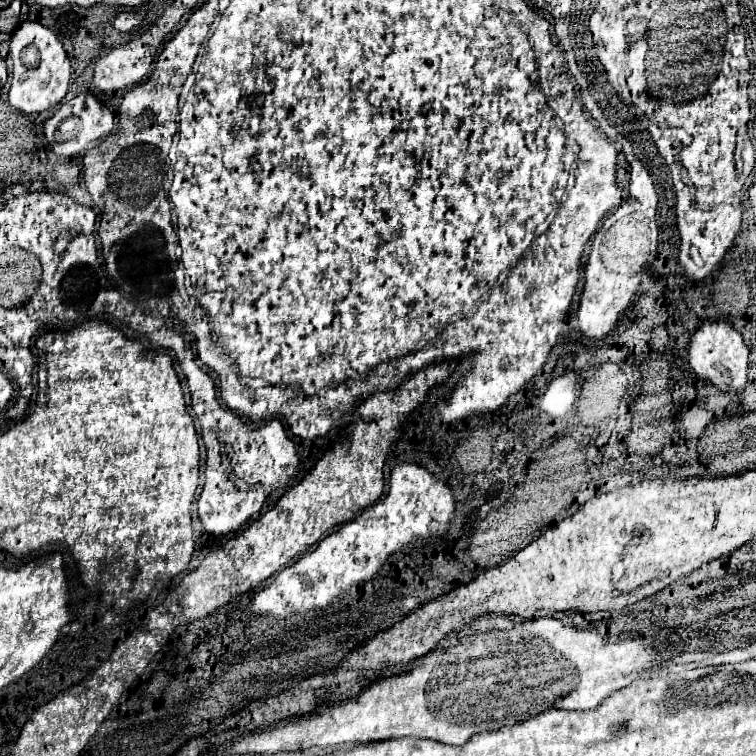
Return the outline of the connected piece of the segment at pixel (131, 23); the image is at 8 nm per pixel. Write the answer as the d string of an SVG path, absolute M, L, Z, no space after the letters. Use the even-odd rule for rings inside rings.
M122 12L122 14L118 14L116 20L114 20L114 28L116 28L118 32L126 33L137 25L138 20L136 20L134 13Z

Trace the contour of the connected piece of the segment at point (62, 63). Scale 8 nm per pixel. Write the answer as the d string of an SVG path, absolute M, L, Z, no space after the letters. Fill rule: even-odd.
M26 20L16 28L10 40L10 54L14 60L14 76L8 102L26 114L52 110L66 96L70 82L70 62L60 40L46 26Z

